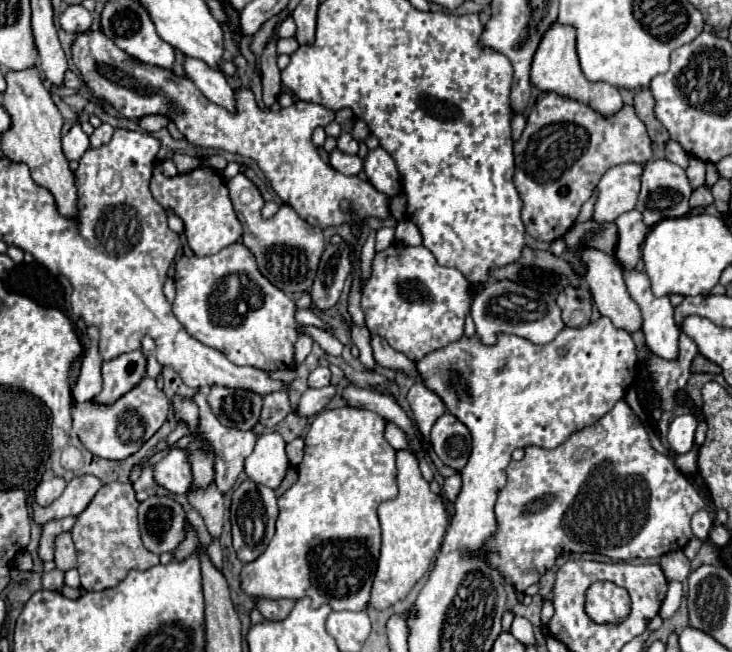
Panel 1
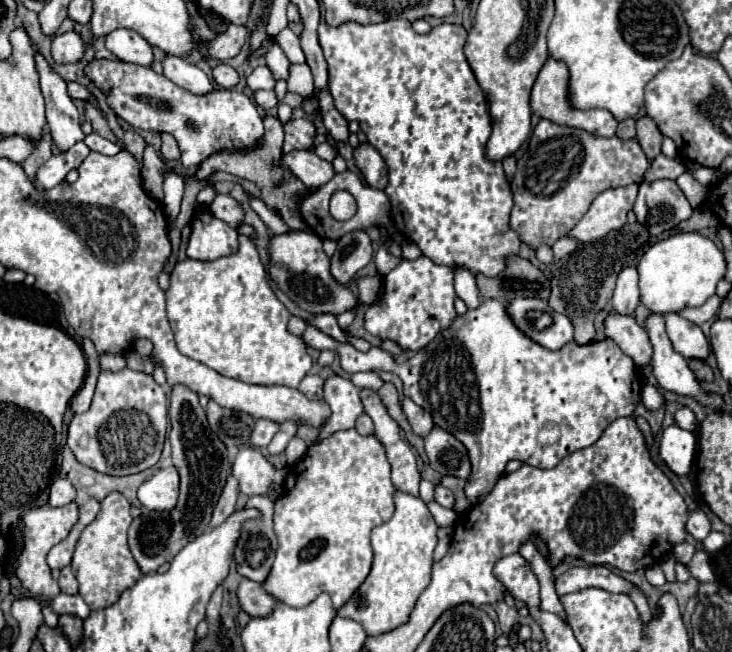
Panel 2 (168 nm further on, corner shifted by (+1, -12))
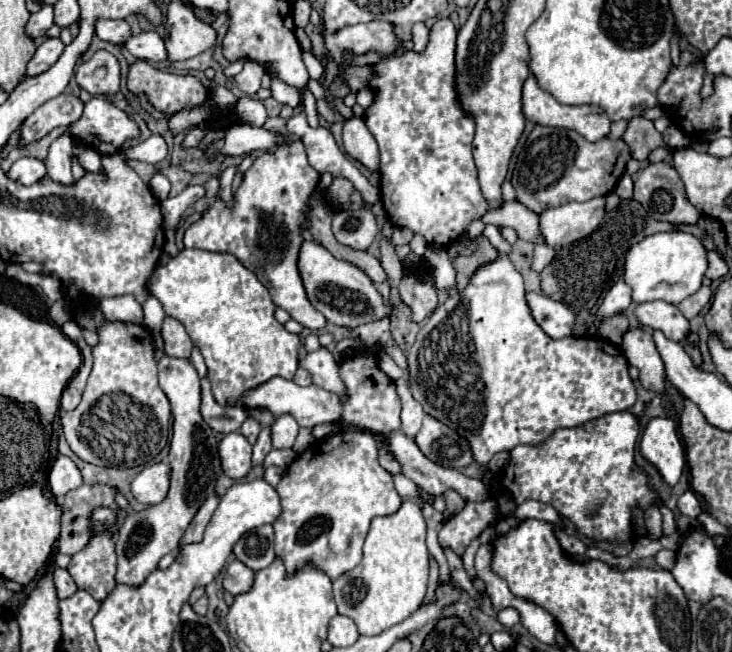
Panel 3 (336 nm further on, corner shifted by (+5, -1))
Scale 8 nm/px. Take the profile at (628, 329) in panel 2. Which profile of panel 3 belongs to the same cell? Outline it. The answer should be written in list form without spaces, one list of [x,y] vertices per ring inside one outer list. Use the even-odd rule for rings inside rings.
[[[633,329],[623,335],[623,355],[631,365],[639,369],[639,381],[647,391],[663,393],[665,389],[665,367],[657,353],[653,337],[645,329]]]

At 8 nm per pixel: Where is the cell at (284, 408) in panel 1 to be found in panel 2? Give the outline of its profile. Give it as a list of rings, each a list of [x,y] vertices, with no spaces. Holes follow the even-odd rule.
[[[265,418],[257,420],[255,428],[253,428],[251,444],[257,446],[257,448],[267,448],[269,442],[271,442],[271,438],[279,432],[279,428],[281,428],[281,424],[277,424],[273,420],[265,420]]]

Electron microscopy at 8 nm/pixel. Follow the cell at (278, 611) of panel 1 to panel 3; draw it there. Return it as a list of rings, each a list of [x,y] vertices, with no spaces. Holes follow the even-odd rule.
[[[237,559],[231,561],[227,565],[227,573],[223,577],[225,591],[229,591],[231,595],[237,595],[237,593],[245,593],[245,589],[249,589],[249,585],[253,585],[253,571]]]

